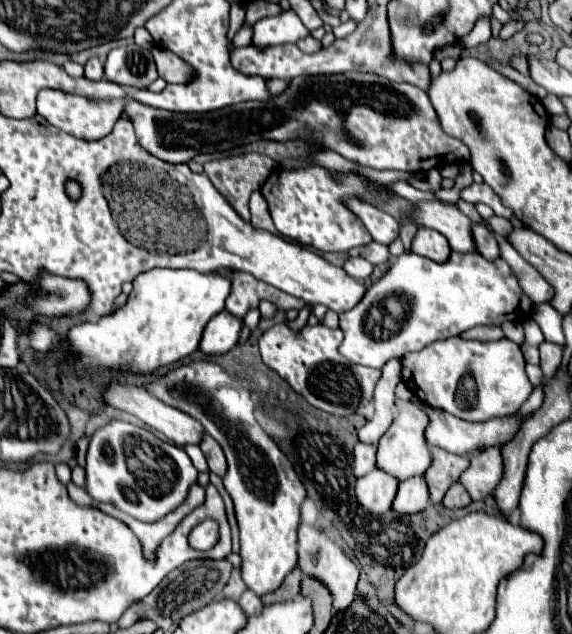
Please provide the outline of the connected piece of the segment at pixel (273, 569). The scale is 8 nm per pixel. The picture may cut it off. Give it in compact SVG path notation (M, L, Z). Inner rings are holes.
M213 362L179 366L147 386L147 390L165 404L199 420L205 432L221 444L229 464L223 484L235 504L241 534L241 578L257 596L275 592L281 580L297 566L299 504L305 500L305 488L293 464L255 420L255 404L249 390Z

